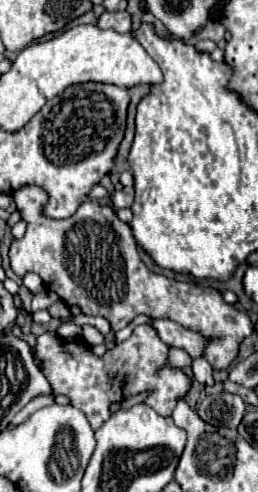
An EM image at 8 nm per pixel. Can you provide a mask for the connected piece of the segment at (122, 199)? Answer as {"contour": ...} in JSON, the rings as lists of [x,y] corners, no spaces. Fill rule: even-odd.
{"contour":[[[130,185],[130,187],[124,187],[122,191],[116,191],[114,197],[112,197],[112,203],[118,205],[120,209],[122,209],[122,207],[130,207],[130,205],[134,203],[134,187]]]}

